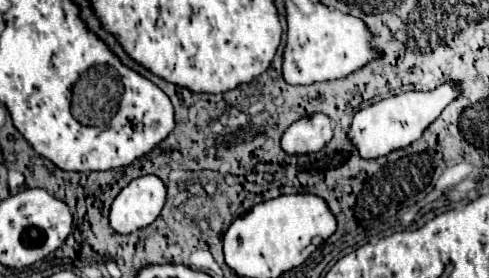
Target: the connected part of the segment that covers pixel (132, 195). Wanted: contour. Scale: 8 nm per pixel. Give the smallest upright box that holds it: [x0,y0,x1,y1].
[110,175,166,235]

